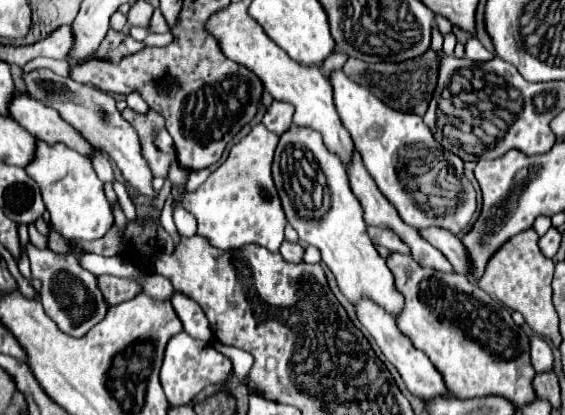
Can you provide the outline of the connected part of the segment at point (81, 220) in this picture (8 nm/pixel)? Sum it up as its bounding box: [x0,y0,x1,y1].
[25,140,113,240]

